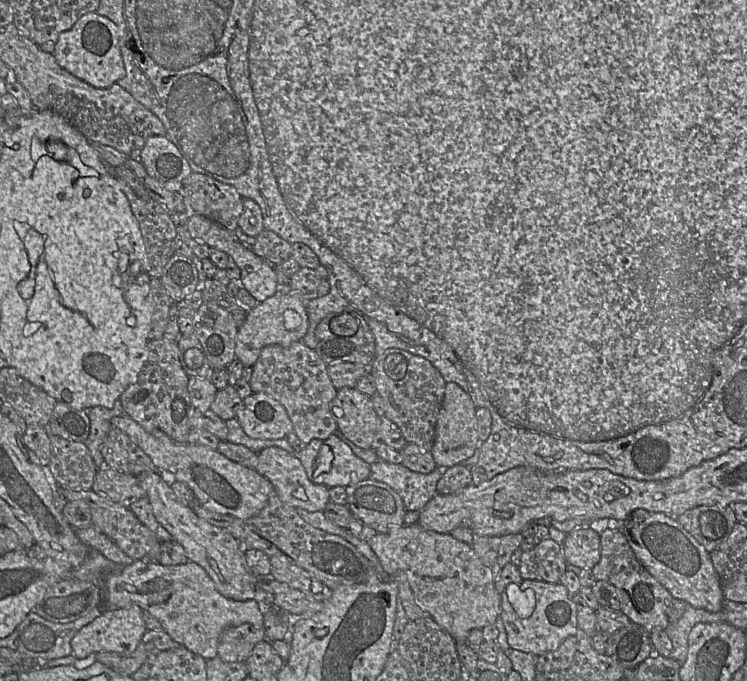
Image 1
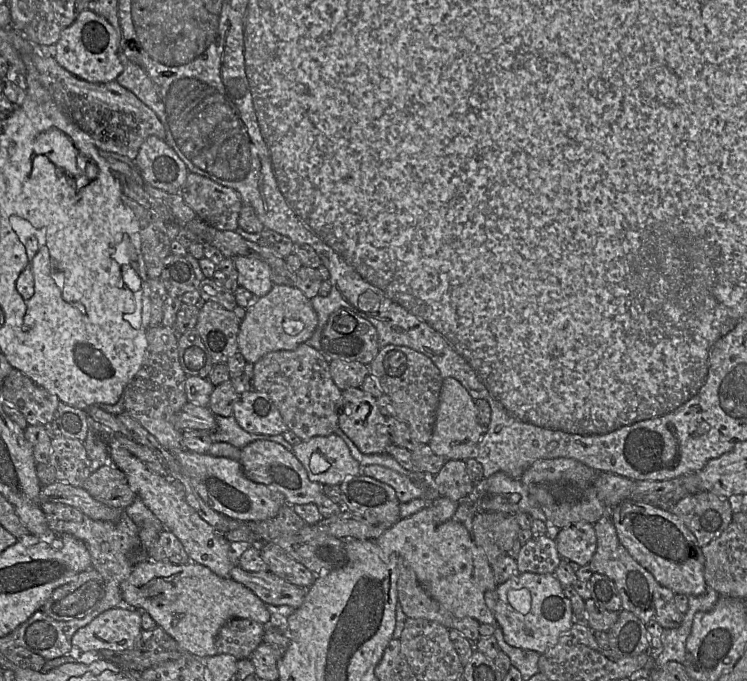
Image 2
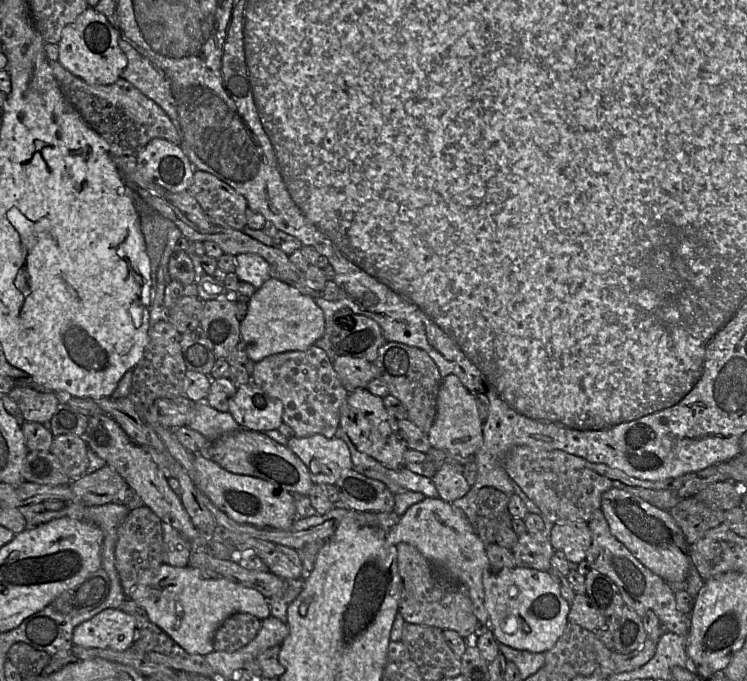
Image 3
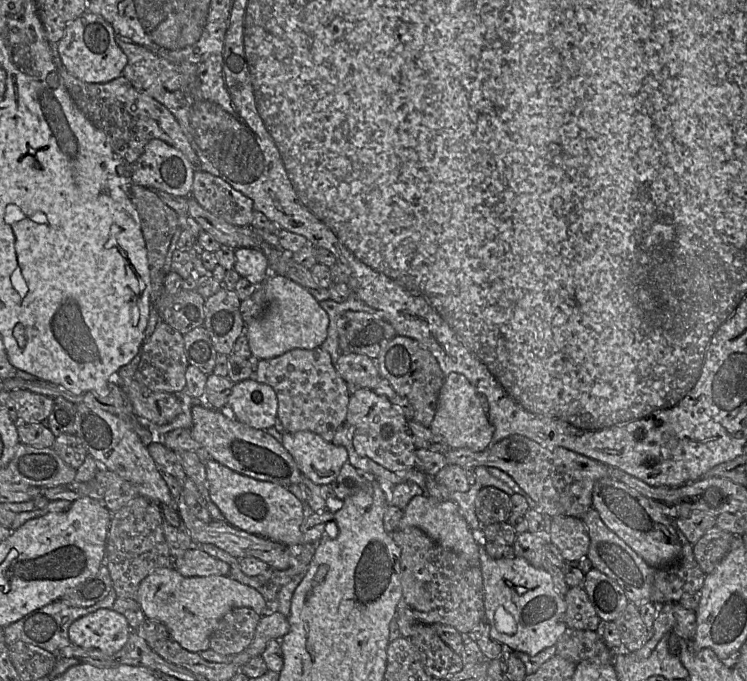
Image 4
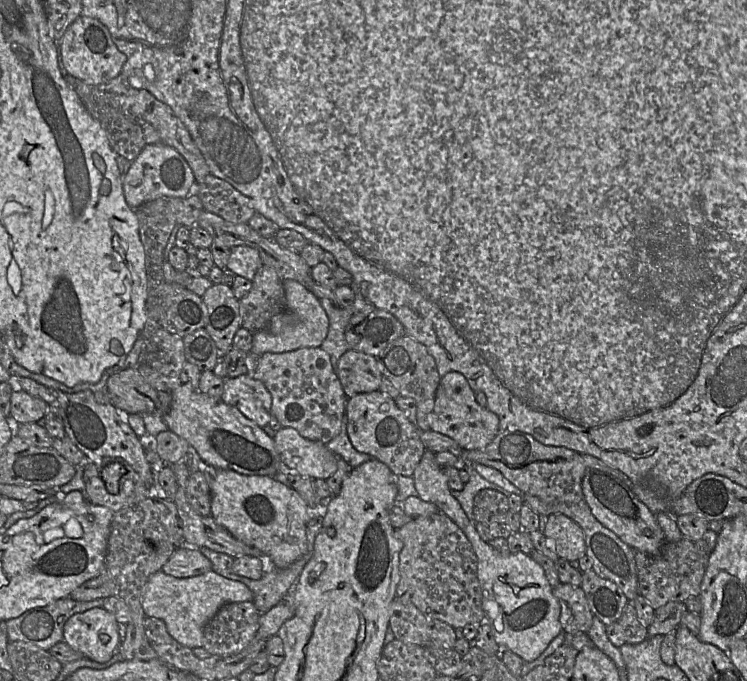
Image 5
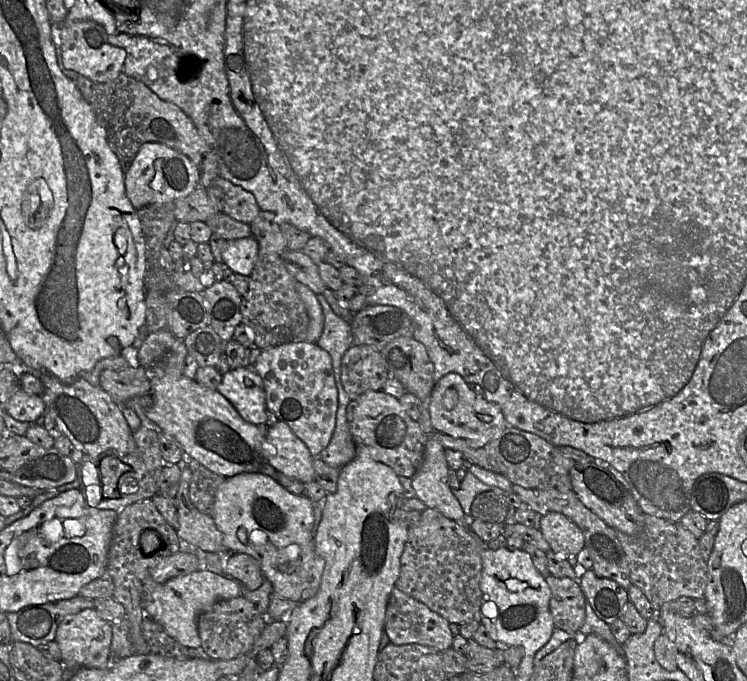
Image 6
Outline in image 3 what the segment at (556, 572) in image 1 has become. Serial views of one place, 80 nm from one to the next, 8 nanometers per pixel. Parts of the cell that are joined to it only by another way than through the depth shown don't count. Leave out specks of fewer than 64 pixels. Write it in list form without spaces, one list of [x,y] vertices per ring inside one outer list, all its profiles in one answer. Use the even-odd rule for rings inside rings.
[[[525,533],[518,538],[512,549],[517,567],[549,571],[554,553],[549,538],[544,534]]]

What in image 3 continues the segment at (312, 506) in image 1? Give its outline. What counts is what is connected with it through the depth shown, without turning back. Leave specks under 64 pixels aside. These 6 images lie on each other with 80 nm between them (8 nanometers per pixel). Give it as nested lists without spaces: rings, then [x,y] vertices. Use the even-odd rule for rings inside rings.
[[[240,429],[234,433],[211,441],[213,458],[224,469],[270,482],[291,494],[309,495],[314,485],[305,464],[287,446],[279,444],[264,432]]]

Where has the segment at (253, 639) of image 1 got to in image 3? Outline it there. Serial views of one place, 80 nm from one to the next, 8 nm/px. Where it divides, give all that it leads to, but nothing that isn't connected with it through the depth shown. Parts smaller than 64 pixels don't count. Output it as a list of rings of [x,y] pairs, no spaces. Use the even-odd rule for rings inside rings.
[[[248,613],[229,616],[214,634],[213,649],[224,652],[242,649],[256,637],[261,622],[262,620]]]

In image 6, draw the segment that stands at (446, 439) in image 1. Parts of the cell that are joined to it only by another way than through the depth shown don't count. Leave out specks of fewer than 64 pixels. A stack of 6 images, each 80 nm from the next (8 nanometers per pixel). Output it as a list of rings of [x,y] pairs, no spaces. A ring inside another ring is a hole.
[[[447,373],[435,383],[429,412],[435,432],[464,439],[473,447],[484,447],[506,427],[501,408],[474,393],[471,385],[457,373]]]

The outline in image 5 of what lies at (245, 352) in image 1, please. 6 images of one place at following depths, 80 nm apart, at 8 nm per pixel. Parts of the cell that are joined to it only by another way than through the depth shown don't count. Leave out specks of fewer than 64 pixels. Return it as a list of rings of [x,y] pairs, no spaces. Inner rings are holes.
[[[284,279],[285,307],[274,316],[268,326],[252,335],[251,352],[261,356],[264,353],[289,352],[299,348],[320,347],[328,333],[328,317],[319,299],[301,283]]]

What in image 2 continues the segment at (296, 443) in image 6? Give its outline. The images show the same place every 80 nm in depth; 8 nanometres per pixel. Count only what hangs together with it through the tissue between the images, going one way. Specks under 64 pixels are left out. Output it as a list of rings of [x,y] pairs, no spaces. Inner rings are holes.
[[[334,433],[302,441],[292,447],[292,453],[305,468],[309,480],[322,485],[340,485],[347,476],[362,472],[347,444]]]

